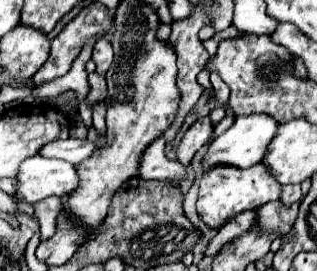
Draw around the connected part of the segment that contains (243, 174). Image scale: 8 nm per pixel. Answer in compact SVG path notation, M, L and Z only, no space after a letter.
M257 163L245 171L237 167L215 167L209 173L205 173L199 181L197 213L207 223L207 227L217 231L235 215L279 199L279 191L281 191L281 185L269 175L263 163Z

